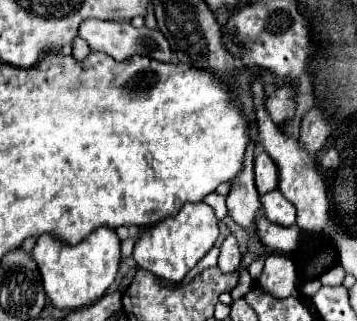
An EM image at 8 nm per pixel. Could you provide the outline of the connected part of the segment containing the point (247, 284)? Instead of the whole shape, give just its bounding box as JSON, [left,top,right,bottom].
[232,267,254,299]

